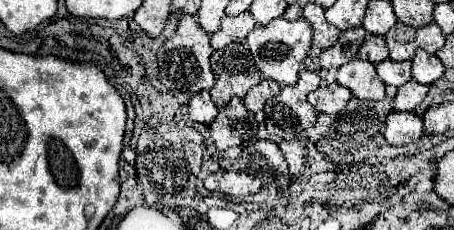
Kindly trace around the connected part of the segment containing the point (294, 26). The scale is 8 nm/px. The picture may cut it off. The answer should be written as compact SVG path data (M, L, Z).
M278 17L264 27L254 27L250 31L250 35L246 37L246 41L248 41L256 67L260 69L260 73L266 79L272 79L280 85L294 85L298 81L300 67L312 47L312 27L304 17L300 17L296 21L286 21L286 19Z

